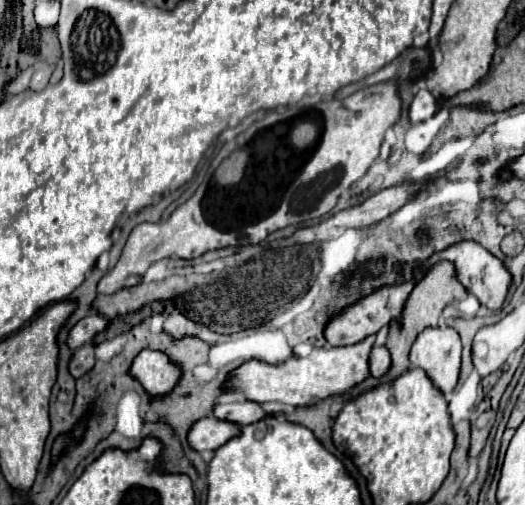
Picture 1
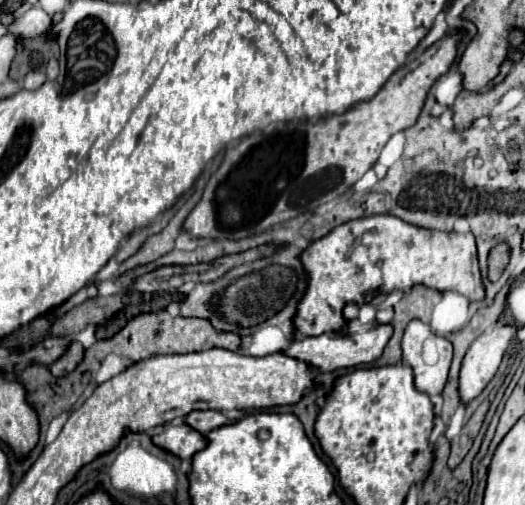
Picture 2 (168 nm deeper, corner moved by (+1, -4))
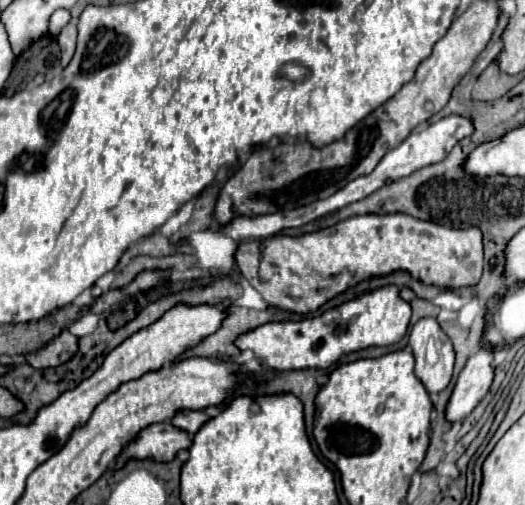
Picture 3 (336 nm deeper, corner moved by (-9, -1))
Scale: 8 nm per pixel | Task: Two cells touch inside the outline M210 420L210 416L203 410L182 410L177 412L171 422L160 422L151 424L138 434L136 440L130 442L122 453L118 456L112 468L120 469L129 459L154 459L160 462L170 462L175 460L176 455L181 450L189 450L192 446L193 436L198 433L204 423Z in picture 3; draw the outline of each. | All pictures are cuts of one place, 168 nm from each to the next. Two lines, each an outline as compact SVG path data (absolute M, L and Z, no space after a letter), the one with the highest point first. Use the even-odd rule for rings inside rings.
M182 410L174 415L171 423L177 428L186 430L191 436L195 436L208 420L210 420L210 416L203 410Z
M171 422L151 424L138 434L118 456L112 468L120 469L129 459L154 459L160 462L175 460L181 450L189 450L193 436Z

